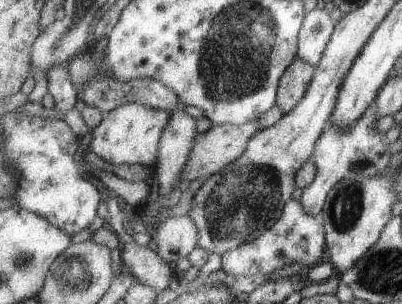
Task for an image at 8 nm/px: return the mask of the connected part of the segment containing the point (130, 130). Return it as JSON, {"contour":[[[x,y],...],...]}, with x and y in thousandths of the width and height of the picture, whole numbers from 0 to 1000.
{"contour":[[[318,339],[269,372],[226,444],[224,484],[234,507],[261,530],[296,543],[386,543],[396,520],[396,474],[428,372],[363,345]]]}

